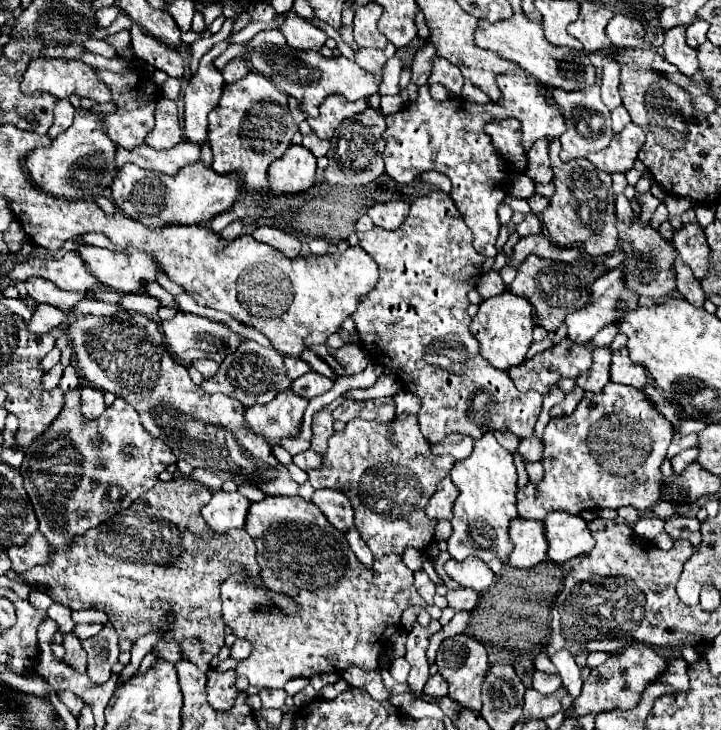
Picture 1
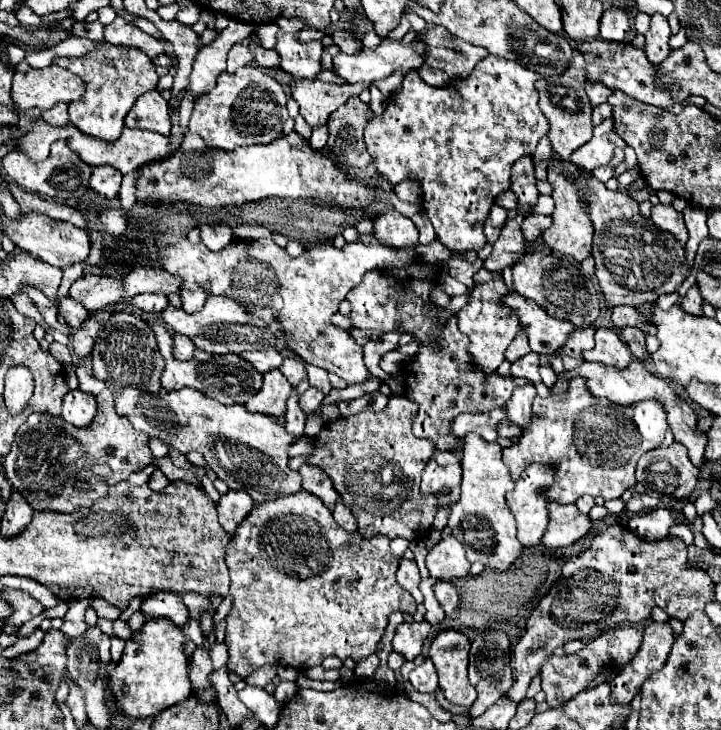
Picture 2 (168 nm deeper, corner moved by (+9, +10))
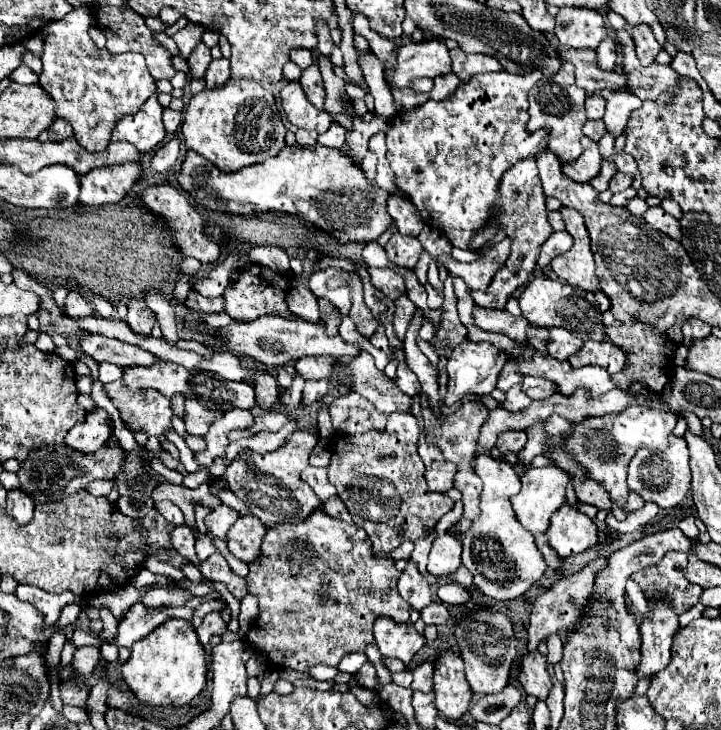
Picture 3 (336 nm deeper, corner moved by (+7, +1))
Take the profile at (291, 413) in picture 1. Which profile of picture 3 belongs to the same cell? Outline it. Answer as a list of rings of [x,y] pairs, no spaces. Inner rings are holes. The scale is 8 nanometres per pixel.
[[[257,369],[253,373],[253,387],[257,393],[257,401],[263,409],[271,409],[277,399],[279,399],[279,389],[277,389],[277,381],[271,373]]]

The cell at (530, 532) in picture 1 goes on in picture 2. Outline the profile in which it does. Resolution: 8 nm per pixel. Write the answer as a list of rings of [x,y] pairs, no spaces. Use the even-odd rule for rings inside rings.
[[[531,464],[521,472],[521,478],[517,480],[513,492],[507,496],[507,506],[517,520],[517,540],[525,548],[537,546],[547,528],[547,500],[537,494],[537,488],[549,486],[551,478],[553,472],[549,472],[549,468]]]

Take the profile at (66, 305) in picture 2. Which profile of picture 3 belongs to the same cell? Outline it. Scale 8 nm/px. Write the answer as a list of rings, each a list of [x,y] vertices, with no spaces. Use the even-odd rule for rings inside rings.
[[[79,337],[81,349],[91,355],[97,363],[115,363],[119,367],[151,367],[155,365],[155,355],[133,347],[129,343],[109,339],[109,337]]]

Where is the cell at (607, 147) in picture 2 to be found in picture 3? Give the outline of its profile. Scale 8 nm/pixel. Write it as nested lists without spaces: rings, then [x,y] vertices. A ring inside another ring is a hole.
[[[589,137],[581,139],[581,147],[583,147],[581,157],[563,163],[563,173],[577,183],[589,183],[601,169],[601,153],[597,149],[597,143],[591,141]]]

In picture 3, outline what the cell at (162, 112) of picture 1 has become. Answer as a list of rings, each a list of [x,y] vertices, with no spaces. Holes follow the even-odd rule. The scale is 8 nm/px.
[[[157,95],[149,97],[141,105],[139,113],[131,117],[121,117],[117,121],[111,133],[111,141],[127,141],[135,145],[137,149],[141,149],[141,153],[161,147],[167,135],[163,121],[161,121],[161,113],[163,113],[163,107],[159,105]]]

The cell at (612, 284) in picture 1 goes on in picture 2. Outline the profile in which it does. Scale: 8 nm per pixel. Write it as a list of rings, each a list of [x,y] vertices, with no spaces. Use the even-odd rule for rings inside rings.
[[[517,292],[505,296],[505,304],[513,306],[519,312],[521,328],[527,328],[529,346],[539,354],[555,352],[567,342],[569,334],[579,328],[569,320],[555,320],[547,316],[541,306],[537,306],[533,300],[527,300],[525,296],[519,296]]]

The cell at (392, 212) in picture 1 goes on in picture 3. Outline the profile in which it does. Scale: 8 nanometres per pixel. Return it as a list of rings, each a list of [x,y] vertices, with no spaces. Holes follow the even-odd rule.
[[[393,233],[391,241],[385,245],[385,251],[387,251],[389,261],[393,261],[395,265],[413,269],[423,247],[421,247],[419,239],[415,239],[415,237],[403,237],[401,233]]]

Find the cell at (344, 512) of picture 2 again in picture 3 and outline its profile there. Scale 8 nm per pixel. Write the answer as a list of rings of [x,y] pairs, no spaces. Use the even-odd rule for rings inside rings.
[[[333,495],[333,497],[329,497],[329,499],[325,501],[323,511],[325,511],[329,517],[337,517],[337,519],[343,519],[343,521],[351,521],[351,515],[349,515],[347,507],[343,505],[343,501],[341,501],[337,495]]]

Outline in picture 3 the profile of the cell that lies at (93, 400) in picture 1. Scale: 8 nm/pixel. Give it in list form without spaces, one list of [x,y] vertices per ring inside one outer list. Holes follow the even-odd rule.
[[[105,409],[89,411],[89,417],[75,425],[67,437],[65,445],[77,453],[95,453],[103,447],[105,439],[111,435],[111,429],[107,425],[107,413]]]

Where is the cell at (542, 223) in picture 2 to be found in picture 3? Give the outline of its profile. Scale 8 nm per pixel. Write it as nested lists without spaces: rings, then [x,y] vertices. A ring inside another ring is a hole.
[[[555,231],[545,243],[543,243],[543,249],[541,249],[541,255],[539,255],[539,267],[545,269],[551,265],[551,261],[559,255],[559,253],[565,253],[569,251],[573,245],[573,237],[567,233],[567,231]]]

